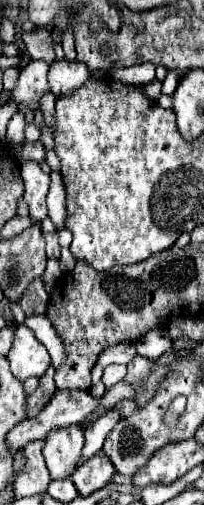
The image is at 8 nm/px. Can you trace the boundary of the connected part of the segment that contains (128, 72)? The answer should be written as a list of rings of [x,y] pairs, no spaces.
[[[137,64],[137,66],[129,66],[129,68],[117,68],[117,70],[113,70],[113,80],[131,84],[131,86],[139,86],[143,82],[155,80],[155,66],[153,64]]]

